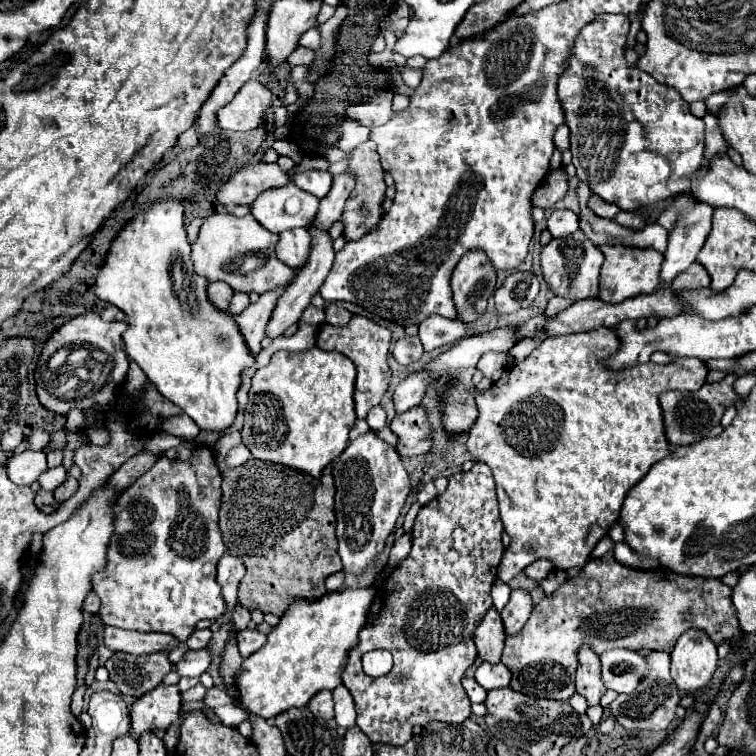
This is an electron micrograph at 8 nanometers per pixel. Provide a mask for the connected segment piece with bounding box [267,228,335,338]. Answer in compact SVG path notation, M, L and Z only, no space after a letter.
M309 228L309 232L311 232L311 236L313 236L313 242L311 242L311 256L309 256L305 268L299 272L297 280L295 280L295 282L283 292L283 296L277 300L277 306L275 306L273 316L271 316L271 320L269 320L269 326L267 326L267 336L271 336L271 338L281 336L291 324L299 322L301 312L309 306L309 300L313 298L313 294L319 292L323 280L327 278L327 274L329 274L329 270L331 270L335 252L333 252L333 244L331 244L329 234L327 234L327 232L315 232L315 228Z

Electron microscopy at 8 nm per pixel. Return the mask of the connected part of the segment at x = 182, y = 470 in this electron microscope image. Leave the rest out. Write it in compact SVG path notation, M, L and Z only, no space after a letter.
M199 446L199 448L195 448L195 452L191 454L189 460L169 460L167 456L159 456L155 466L151 466L151 470L147 470L143 476L139 476L139 480L135 480L135 484L131 484L117 498L117 502L115 502L115 530L113 530L109 546L107 546L107 566L93 576L93 590L101 598L99 616L105 626L117 626L123 630L137 630L137 632L169 632L177 640L185 642L199 620L203 620L203 618L215 620L225 612L225 600L221 596L219 584L215 582L217 562L225 554L225 544L223 544L219 524L217 524L217 514L219 514L219 506L221 506L221 484L223 484L223 476L219 472L219 466L215 462L211 448Z

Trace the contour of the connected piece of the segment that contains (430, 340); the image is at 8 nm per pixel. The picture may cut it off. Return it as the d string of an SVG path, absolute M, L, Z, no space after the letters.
M431 314L419 324L419 338L423 342L423 348L429 352L433 348L457 342L461 336L467 334L467 328L469 326L461 320L447 320L439 314Z

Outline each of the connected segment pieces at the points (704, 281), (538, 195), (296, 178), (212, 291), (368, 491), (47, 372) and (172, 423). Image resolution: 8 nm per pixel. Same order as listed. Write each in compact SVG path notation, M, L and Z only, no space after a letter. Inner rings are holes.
M693 262L691 268L687 268L687 272L681 272L671 288L673 290L689 290L689 288L703 288L703 286L709 286L711 284L711 276L707 274L707 270L699 264L699 262Z
M563 166L557 170L551 170L543 184L539 184L539 190L535 190L533 204L539 208L553 208L557 200L561 200L569 190L569 176Z
M297 170L293 174L293 182L305 190L315 194L317 198L323 198L331 190L331 174L321 170Z
M221 280L211 282L207 292L209 292L209 298L213 300L213 304L217 304L217 308L221 308L221 310L225 310L229 306L229 300L233 298L233 288L229 284L223 284Z
M367 430L367 434L349 442L345 452L333 464L333 478L337 488L335 516L343 572L359 576L383 552L411 492L411 480L399 452L395 452L395 446L387 444L373 430Z
M89 312L89 314L81 314L81 316L77 316L77 318L73 318L73 320L69 320L69 322L67 322L67 324L63 324L63 326L61 326L61 328L59 328L59 330L55 330L55 332L53 332L53 336L51 336L51 338L49 338L49 340L47 340L47 344L45 344L45 348L43 348L43 354L41 354L41 358L39 358L39 366L37 366L37 370L35 370L35 382L37 382L37 394L39 394L39 402L41 402L41 404L43 404L43 406L45 406L45 408L49 408L49 410L51 410L51 412L57 412L57 414L67 414L67 412L69 412L69 410L73 410L73 408L81 408L81 410L83 410L83 408L91 408L91 406L95 406L95 404L99 404L99 406L101 406L101 408L105 408L105 410L107 410L107 408L111 408L111 404L113 404L113 402L115 402L115 394L117 394L117 392L119 392L119 388L121 388L121 384L123 384L123 382L125 382L125 376L127 376L127 370L129 370L129 360L127 360L127 354L125 354L125 350L123 350L123 342L121 342L121 334L123 334L123 332L125 332L125 330L127 330L127 324L125 324L125 322L115 322L115 320L113 320L113 322L105 322L105 320L101 320L101 316L99 316L99 314L93 314L93 312ZM83 344L87 344L87 346L93 346L93 348L97 348L97 350L101 350L101 352L103 352L103 360L99 360L99 356L101 356L101 354L89 354L89 352L87 352L87 350L85 350L85 348L77 348L77 350L75 350L75 348L73 348L73 346L83 346ZM61 348L71 348L71 354L69 354L69 358L67 358L67 360L65 360L65 362L63 362L63 364L61 364L61 366L59 366L59 368L55 368L55 370L51 370L51 368L49 368L49 366L47 366L47 364L49 364L49 360L51 360L51 358L53 358L53 354L55 354L55 352L59 352L59 350L61 350Z
M179 414L179 416L173 416L171 420L163 422L161 424L161 432L169 432L173 436L179 436L179 438L185 438L185 440L193 440L197 434L199 434L199 426L195 424L193 418L189 418L187 414Z

